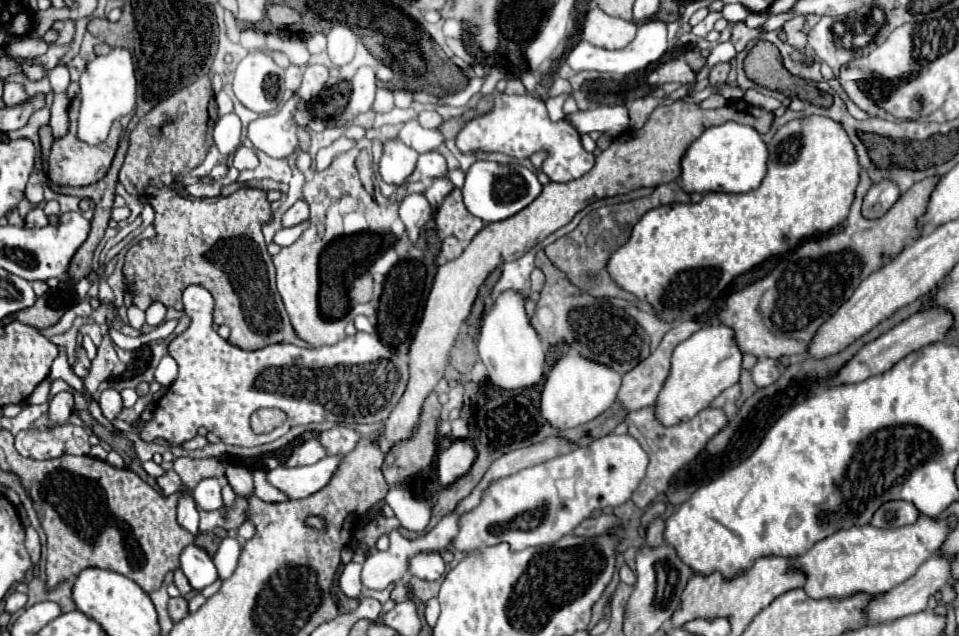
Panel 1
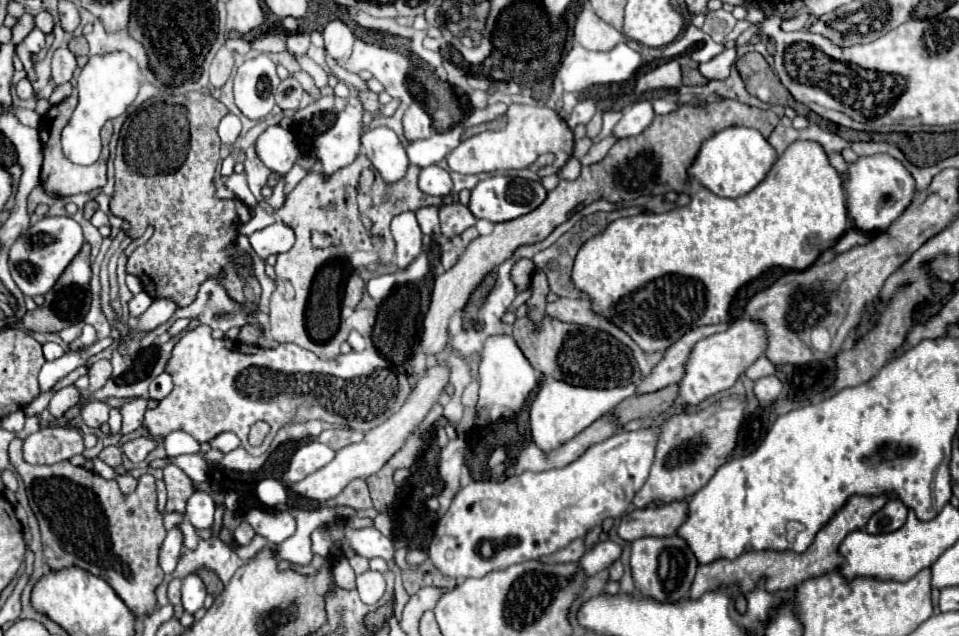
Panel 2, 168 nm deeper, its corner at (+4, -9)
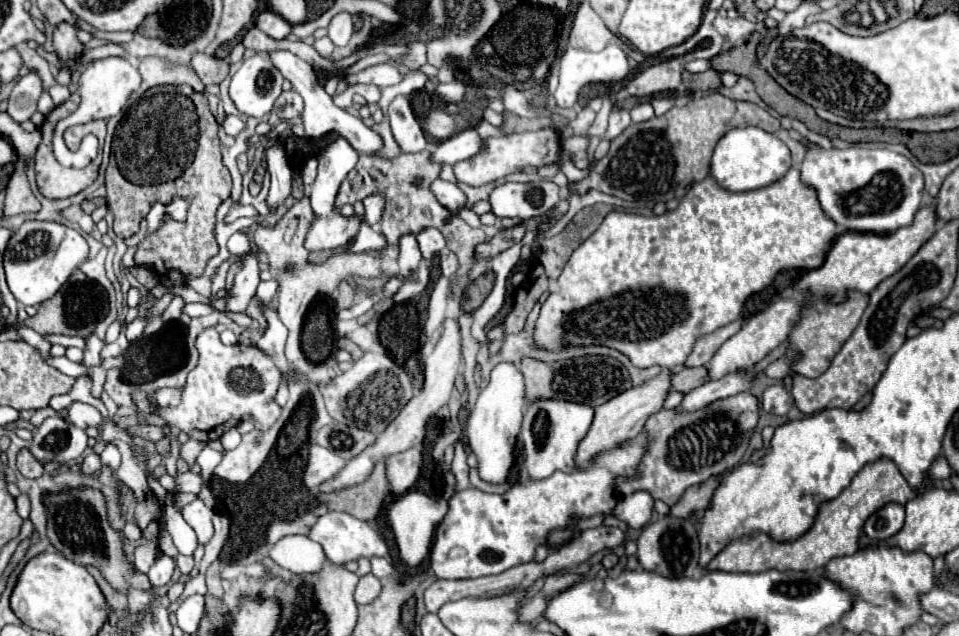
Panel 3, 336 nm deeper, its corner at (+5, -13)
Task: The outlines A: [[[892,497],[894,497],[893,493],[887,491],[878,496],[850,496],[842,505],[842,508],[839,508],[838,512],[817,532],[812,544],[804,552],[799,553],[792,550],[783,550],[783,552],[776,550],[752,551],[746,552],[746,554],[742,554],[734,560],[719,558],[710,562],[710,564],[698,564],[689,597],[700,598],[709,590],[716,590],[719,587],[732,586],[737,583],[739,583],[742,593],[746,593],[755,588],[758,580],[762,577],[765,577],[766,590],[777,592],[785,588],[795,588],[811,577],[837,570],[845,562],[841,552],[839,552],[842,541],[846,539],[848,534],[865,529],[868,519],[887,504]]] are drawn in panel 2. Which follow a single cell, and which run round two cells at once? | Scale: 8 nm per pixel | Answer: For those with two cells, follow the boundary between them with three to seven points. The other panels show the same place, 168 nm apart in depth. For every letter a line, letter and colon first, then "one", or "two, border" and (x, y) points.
A: one

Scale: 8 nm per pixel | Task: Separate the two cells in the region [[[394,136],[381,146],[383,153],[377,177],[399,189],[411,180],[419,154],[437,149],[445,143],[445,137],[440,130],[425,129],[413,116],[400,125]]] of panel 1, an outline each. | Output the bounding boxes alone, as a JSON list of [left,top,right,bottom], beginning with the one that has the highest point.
[[394,117,444,154],[377,138,419,189]]

